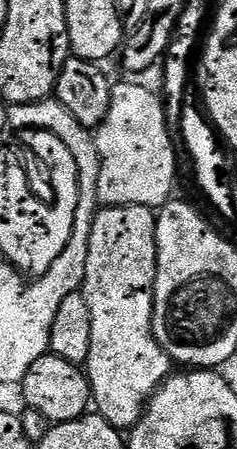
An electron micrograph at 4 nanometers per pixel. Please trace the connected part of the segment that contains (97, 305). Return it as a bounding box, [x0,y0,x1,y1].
[81,206,171,431]

